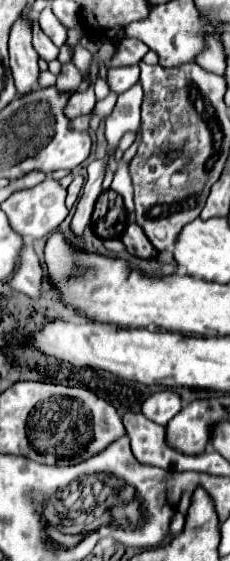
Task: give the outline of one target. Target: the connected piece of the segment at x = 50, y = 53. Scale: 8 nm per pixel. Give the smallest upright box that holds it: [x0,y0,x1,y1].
[33,20,59,62]

